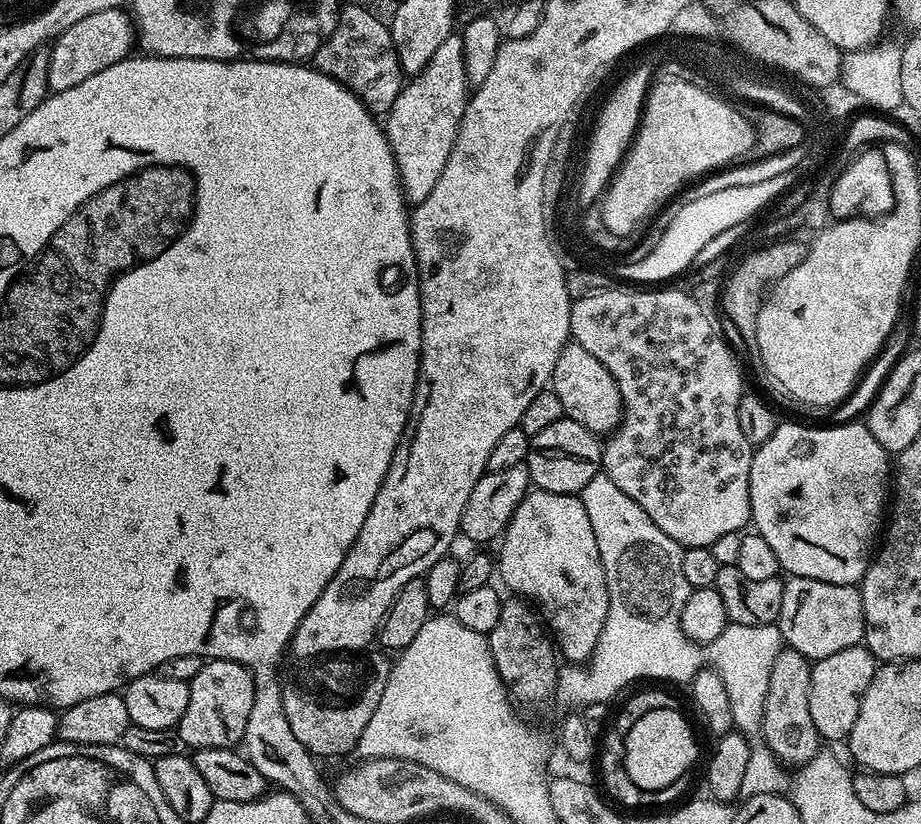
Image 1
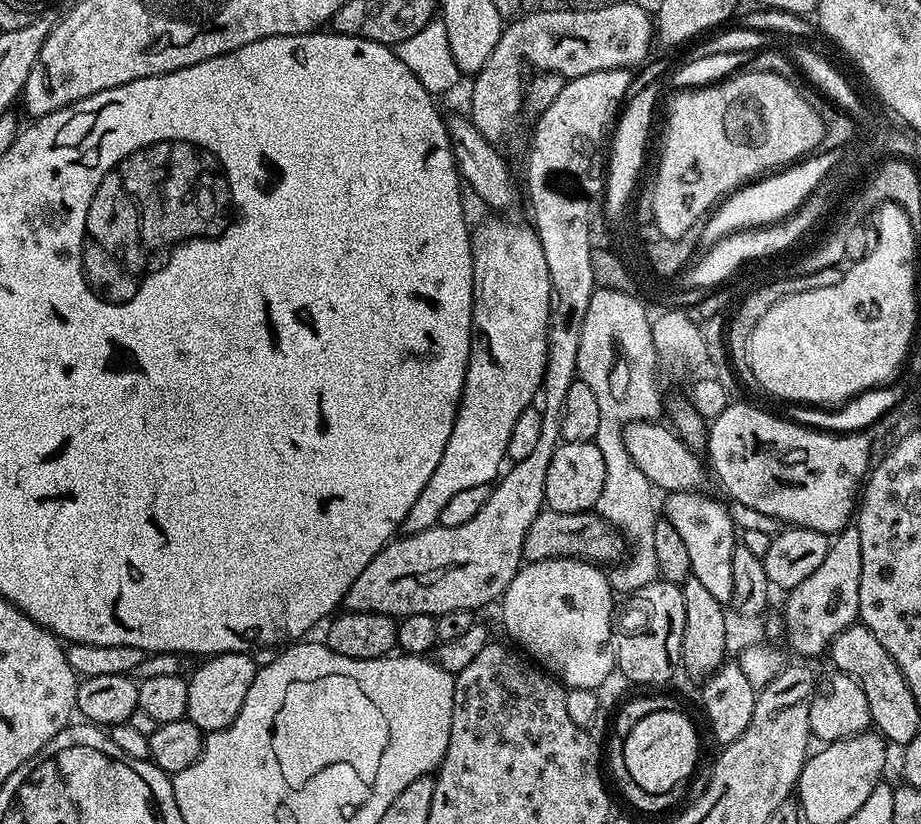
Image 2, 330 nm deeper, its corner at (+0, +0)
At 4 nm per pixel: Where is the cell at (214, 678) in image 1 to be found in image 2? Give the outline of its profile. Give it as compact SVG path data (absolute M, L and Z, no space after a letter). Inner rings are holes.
M223 652L221 656L209 656L193 670L192 676L187 677L188 693L186 694L186 710L188 711L187 719L194 722L194 726L198 726L200 731L207 734L209 732L217 732L226 726L230 726L230 722L234 722L234 718L238 718L238 710L242 710L242 702L246 702L246 694L250 690L250 682L254 682L257 661L252 661L253 657L247 652Z

